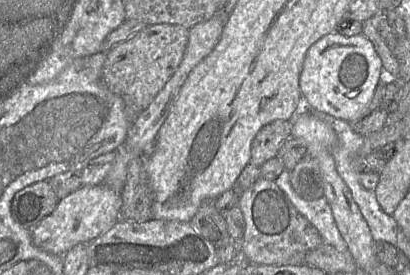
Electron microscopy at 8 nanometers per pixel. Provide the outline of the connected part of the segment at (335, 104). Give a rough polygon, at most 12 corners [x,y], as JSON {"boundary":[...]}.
{"boundary":[[335,30],[306,52],[310,109],[351,122],[382,62],[363,34]]}

